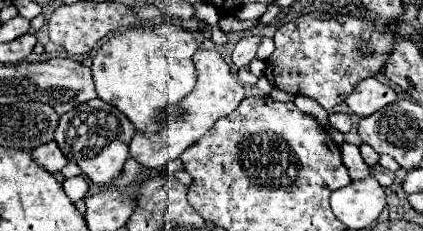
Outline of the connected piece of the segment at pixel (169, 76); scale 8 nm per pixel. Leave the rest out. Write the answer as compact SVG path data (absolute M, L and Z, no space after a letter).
M174 23L122 31L108 39L92 59L96 93L102 101L120 109L138 133L154 135L164 127L164 109L180 103L196 83L196 67L192 63L196 49L194 37Z

